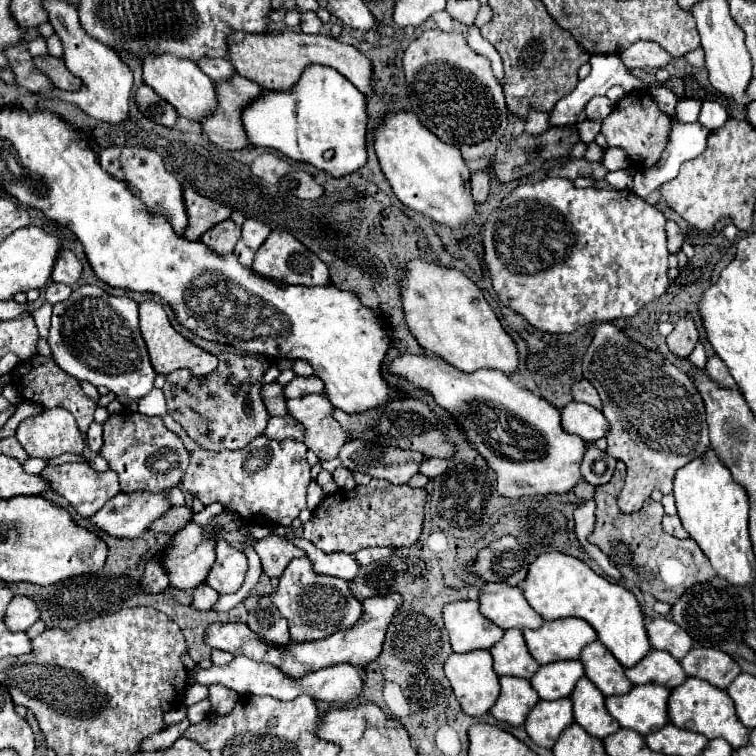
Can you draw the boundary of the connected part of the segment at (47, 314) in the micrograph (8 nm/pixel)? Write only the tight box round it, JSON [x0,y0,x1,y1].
[32,303,53,339]

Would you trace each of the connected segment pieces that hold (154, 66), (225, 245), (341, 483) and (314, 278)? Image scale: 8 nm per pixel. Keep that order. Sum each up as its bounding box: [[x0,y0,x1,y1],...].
[[143,56,217,122],[201,220,241,254],[333,466,357,490],[251,230,329,286]]

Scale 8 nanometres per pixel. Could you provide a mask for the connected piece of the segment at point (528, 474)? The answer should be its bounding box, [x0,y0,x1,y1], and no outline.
[389,354,587,498]

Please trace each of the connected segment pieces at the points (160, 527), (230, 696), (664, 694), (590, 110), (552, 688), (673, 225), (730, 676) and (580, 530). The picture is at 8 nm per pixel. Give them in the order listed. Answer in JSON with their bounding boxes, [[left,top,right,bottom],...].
[[151,506,195,542],[209,684,239,714],[605,684,671,736],[585,96,613,120],[531,660,585,700],[665,220,685,254],[681,648,741,690],[575,500,595,542]]

